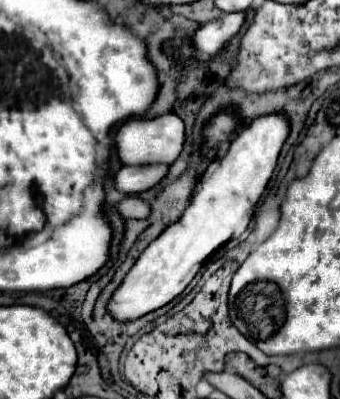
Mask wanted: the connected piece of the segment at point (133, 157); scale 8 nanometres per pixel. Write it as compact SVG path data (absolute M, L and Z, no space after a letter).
M174 113L156 119L132 119L120 127L116 135L116 147L124 165L172 163L184 149L184 121Z

